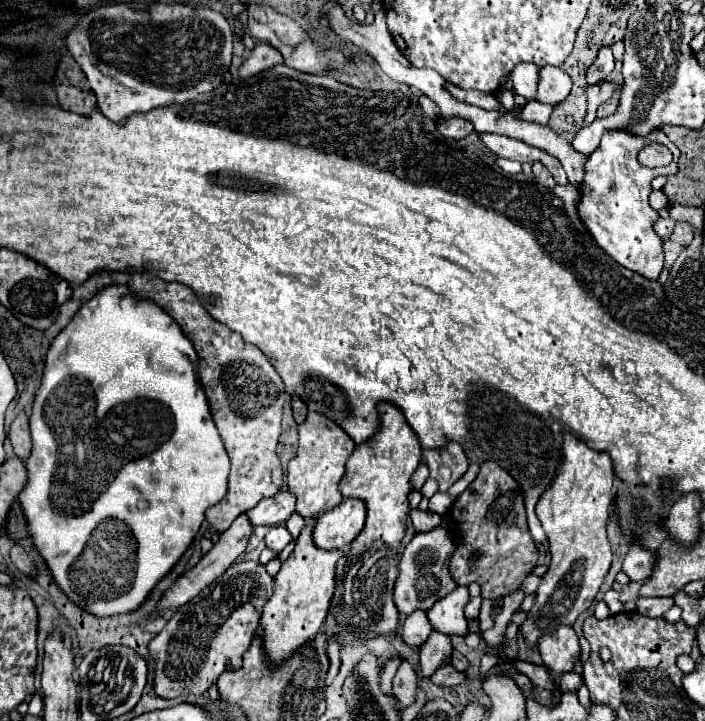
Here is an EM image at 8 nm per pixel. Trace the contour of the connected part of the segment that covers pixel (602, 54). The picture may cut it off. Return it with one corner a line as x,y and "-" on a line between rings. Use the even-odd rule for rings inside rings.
604,46
604,48
598,52
598,58
594,60
594,64
588,68
586,80
588,80
590,84
598,84
598,82
606,80
612,70
614,70
612,48
610,48
610,46

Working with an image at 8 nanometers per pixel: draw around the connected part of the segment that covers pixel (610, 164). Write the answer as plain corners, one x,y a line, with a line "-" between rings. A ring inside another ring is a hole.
608,130
598,146
598,150
588,158
586,162
586,178
582,182
580,194
582,200
578,204
578,212
596,240
596,244
610,254
620,266
638,272
640,276
648,280
658,280
662,266
664,266
664,252
662,252
662,240
654,232
654,222
660,218
658,212
648,204
648,196
652,192
652,178
656,176
670,176
678,170
678,158
680,150
660,132
642,138
628,134
624,130
-
660,142
668,146
672,152
672,162
662,168
648,168
638,162
638,152
650,144

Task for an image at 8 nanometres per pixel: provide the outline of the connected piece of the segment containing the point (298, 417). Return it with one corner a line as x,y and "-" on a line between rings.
292,396
292,412
294,412
294,420
296,420
298,424
302,424
304,418
306,418
308,408
304,406
304,402
302,402
300,396

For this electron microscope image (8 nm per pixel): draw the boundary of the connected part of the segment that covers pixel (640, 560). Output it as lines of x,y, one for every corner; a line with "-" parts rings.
634,542
630,546
630,552
626,554
622,570
628,574
630,580
640,582
640,580
646,580
652,574
654,566
656,566
656,552
644,550
644,546

